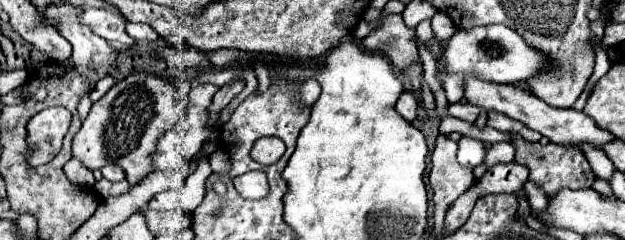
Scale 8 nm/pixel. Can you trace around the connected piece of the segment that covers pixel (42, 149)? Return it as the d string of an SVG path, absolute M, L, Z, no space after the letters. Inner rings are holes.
M45 108L27 124L28 163L37 167L46 163L45 156L55 156L72 121L67 108ZM65 112L65 114L63 114ZM33 148L33 150L31 150Z

